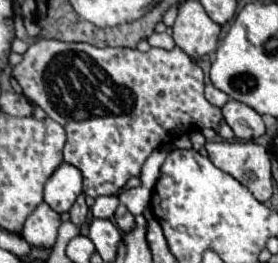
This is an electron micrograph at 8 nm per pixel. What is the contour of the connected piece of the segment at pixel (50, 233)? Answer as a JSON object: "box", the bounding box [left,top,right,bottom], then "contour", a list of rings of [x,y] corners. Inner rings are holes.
{"box":[22,203,60,247],"contour":[[[40,203],[36,207],[36,211],[26,219],[24,229],[22,229],[22,237],[30,243],[30,245],[46,245],[52,247],[56,241],[56,231],[60,227],[60,215],[56,211],[52,211],[46,203]]]}

